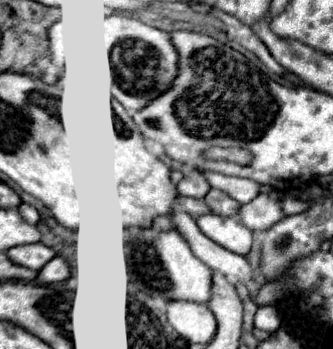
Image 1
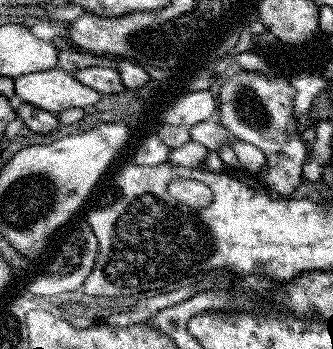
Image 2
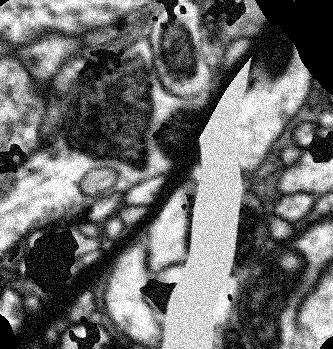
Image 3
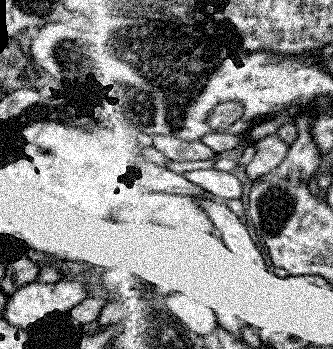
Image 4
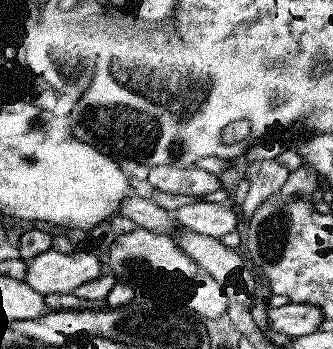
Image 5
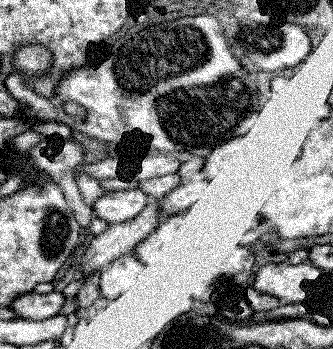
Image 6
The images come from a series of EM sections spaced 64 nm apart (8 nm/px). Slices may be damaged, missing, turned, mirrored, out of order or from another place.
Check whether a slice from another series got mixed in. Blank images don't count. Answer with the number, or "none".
none

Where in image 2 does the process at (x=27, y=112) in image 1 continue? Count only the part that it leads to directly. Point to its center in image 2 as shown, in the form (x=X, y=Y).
(x=57, y=198)

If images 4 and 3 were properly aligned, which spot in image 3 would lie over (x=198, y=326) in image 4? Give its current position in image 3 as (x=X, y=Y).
(x=223, y=308)

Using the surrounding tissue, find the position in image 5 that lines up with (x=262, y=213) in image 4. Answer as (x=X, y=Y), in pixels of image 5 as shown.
(x=265, y=237)

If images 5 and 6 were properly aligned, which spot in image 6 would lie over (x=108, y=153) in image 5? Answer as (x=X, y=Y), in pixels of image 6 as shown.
(x=216, y=142)

